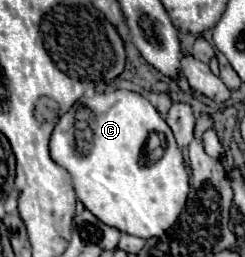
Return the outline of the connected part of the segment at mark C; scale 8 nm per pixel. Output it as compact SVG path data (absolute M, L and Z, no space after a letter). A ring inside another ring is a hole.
M119 88L79 98L53 128L49 152L71 174L75 194L85 208L121 232L139 238L159 236L185 208L189 174L181 150L157 108L137 92ZM151 132L165 136L165 146L159 146L161 152L153 146L153 162L147 162L145 146Z

